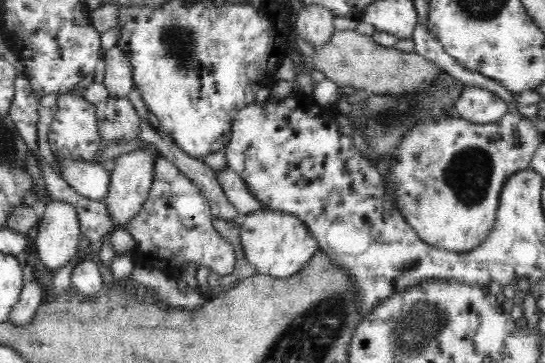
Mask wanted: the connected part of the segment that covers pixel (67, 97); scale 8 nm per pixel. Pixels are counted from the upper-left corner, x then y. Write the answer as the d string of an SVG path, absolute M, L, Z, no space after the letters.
M79 91L65 93L58 96L58 110L55 119L52 120L51 133L48 133L47 141L57 159L61 160L85 160L97 161L97 156L107 145L100 137L97 125L95 104L89 103Z

